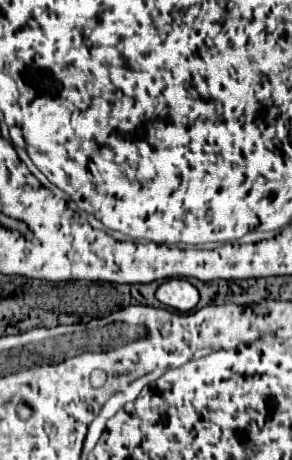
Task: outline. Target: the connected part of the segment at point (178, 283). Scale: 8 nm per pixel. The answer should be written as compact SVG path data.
M168 279L156 289L156 299L178 311L190 311L198 303L198 289L186 279Z

